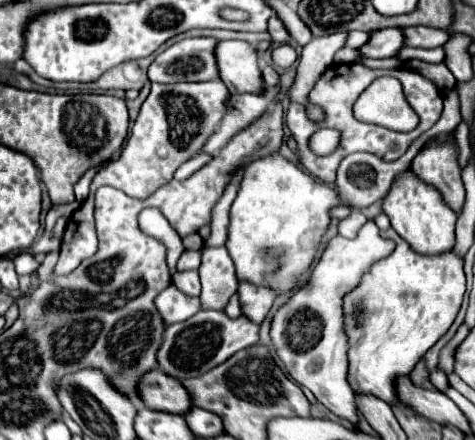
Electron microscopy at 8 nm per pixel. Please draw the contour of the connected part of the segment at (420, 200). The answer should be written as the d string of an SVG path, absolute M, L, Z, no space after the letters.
M403 171L393 181L391 191L383 201L383 211L389 217L391 227L397 231L397 235L421 255L441 255L455 245L457 215L445 205L441 193L435 187L419 181L413 171Z

